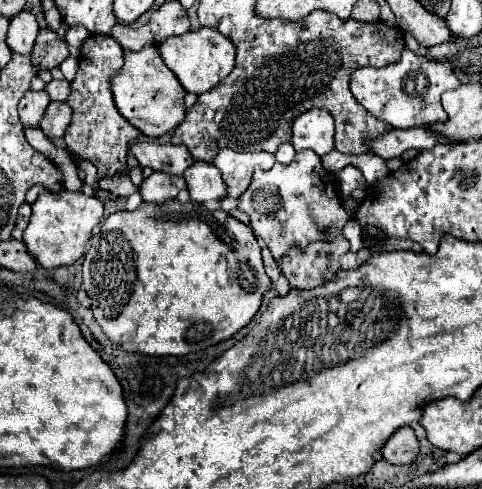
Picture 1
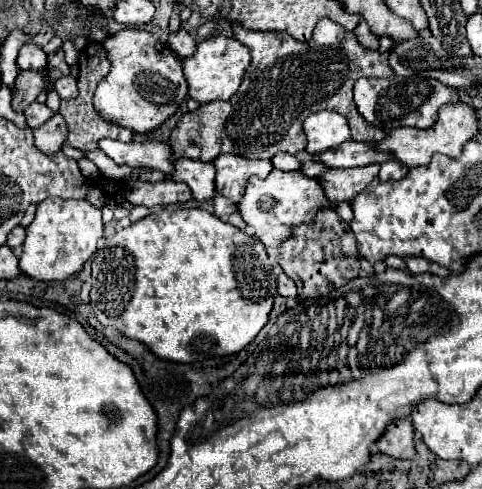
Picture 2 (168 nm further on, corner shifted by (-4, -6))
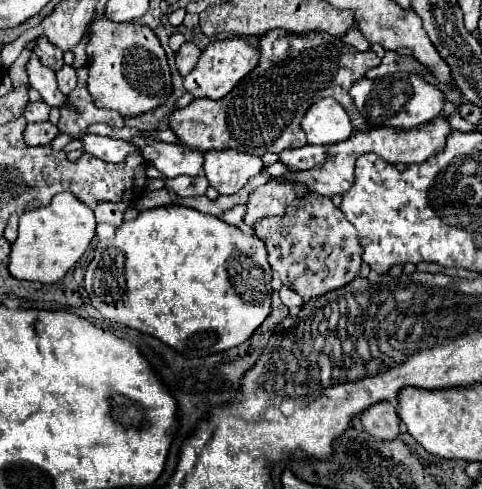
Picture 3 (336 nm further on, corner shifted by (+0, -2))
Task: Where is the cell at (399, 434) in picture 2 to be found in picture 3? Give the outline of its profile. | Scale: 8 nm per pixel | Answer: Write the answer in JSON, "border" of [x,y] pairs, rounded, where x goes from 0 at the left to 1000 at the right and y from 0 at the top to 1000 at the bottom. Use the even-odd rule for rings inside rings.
{"border":[[[782,822],[745,847],[753,875],[790,900],[815,900],[828,888],[828,851],[811,822]]]}

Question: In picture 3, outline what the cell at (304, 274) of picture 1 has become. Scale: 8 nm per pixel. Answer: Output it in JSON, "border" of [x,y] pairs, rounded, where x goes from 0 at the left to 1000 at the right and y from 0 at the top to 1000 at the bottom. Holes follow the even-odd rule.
{"border":[[[641,393],[633,405],[608,413],[587,442],[541,446],[525,470],[529,483],[550,495],[562,552],[591,585],[633,613],[699,593],[745,560],[749,499],[741,470],[732,470],[732,458],[707,438],[687,405]]]}

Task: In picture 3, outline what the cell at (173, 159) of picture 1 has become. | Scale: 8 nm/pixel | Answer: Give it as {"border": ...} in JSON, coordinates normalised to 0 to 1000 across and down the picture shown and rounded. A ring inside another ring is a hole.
{"border":[[[176,274],[168,290],[180,315],[218,331],[255,331],[268,311],[284,311],[284,303],[268,299],[268,290],[259,286],[239,286],[239,282],[201,278],[201,274]]]}

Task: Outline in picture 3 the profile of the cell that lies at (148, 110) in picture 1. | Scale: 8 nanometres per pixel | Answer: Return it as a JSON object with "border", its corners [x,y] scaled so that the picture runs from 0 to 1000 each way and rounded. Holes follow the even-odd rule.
{"border":[[[197,37],[185,53],[185,82],[176,94],[180,135],[185,135],[185,188],[193,209],[205,221],[243,225],[251,237],[288,237],[338,213],[355,196],[355,147],[346,135],[346,115],[317,70],[317,61],[301,49],[243,49],[226,37]]]}

